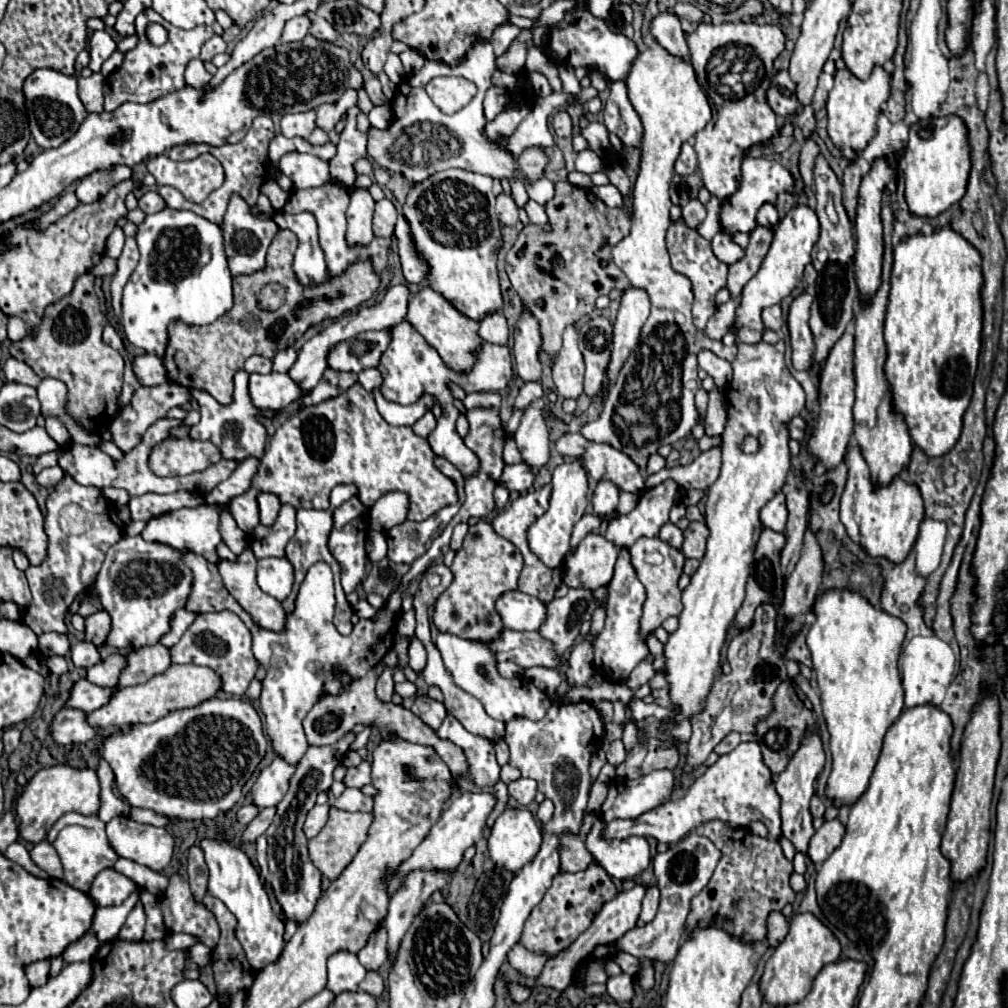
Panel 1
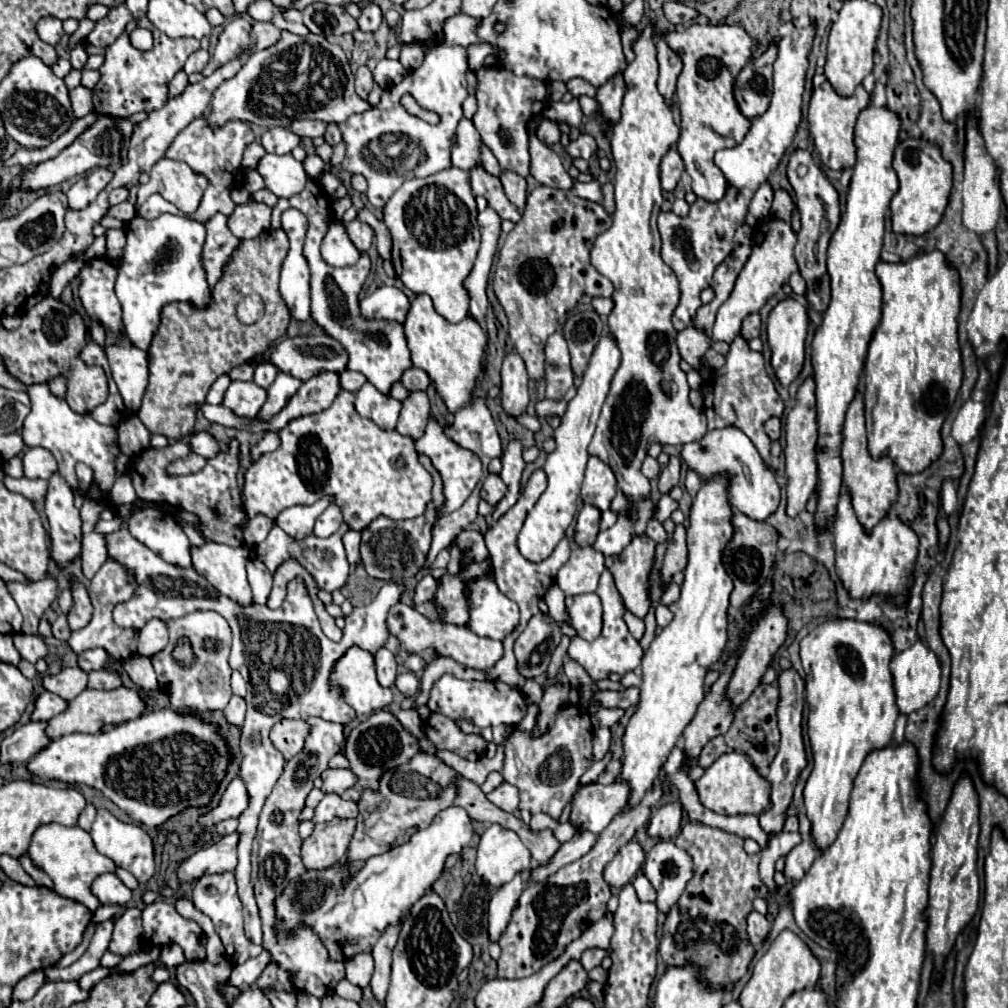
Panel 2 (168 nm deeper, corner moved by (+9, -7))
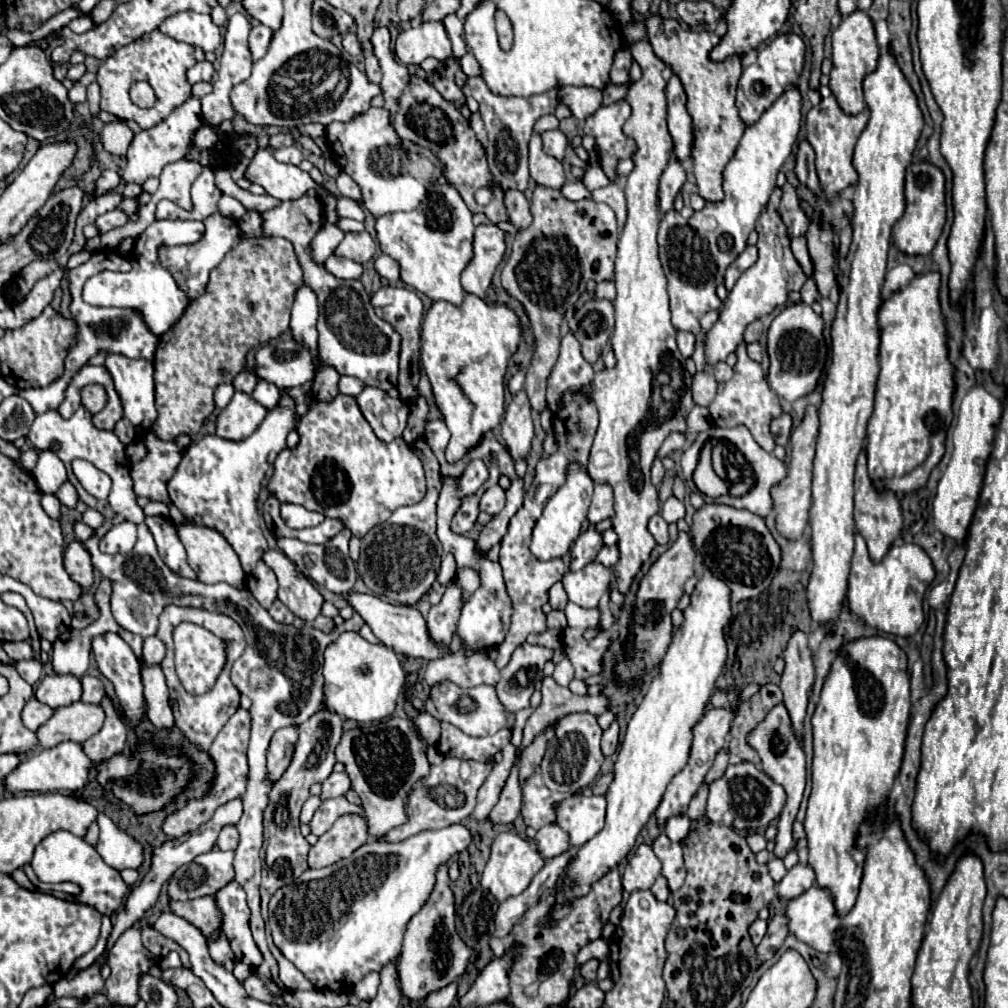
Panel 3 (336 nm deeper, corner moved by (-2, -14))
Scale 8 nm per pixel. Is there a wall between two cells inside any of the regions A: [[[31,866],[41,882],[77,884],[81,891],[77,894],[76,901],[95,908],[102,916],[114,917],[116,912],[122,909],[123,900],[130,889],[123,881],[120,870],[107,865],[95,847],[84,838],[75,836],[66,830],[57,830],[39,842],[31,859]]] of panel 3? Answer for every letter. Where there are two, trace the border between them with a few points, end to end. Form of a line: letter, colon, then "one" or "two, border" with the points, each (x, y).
A: one

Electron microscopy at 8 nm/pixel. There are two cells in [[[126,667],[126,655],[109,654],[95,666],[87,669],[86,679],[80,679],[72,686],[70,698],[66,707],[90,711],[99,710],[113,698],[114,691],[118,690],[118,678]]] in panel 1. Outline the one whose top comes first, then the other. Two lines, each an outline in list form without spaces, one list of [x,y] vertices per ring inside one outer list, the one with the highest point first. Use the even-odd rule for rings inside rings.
[[[109,654],[107,658],[99,661],[95,666],[90,666],[87,669],[86,679],[97,686],[118,686],[118,678],[121,677],[122,671],[126,667],[126,655]]]
[[[87,679],[78,680],[72,687],[66,707],[83,710],[87,714],[109,703],[110,698],[114,696],[114,691],[118,690],[118,686],[97,686]]]

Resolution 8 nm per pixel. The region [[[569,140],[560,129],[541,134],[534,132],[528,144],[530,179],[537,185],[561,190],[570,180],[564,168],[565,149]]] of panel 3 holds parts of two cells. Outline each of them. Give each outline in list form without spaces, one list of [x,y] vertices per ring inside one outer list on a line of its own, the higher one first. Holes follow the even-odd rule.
[[[560,129],[548,130],[541,136],[544,152],[564,162],[565,149],[569,144],[567,136]]]
[[[534,132],[528,144],[530,179],[537,185],[561,190],[570,180],[567,172],[563,169],[563,165],[564,162],[544,152],[542,136]]]

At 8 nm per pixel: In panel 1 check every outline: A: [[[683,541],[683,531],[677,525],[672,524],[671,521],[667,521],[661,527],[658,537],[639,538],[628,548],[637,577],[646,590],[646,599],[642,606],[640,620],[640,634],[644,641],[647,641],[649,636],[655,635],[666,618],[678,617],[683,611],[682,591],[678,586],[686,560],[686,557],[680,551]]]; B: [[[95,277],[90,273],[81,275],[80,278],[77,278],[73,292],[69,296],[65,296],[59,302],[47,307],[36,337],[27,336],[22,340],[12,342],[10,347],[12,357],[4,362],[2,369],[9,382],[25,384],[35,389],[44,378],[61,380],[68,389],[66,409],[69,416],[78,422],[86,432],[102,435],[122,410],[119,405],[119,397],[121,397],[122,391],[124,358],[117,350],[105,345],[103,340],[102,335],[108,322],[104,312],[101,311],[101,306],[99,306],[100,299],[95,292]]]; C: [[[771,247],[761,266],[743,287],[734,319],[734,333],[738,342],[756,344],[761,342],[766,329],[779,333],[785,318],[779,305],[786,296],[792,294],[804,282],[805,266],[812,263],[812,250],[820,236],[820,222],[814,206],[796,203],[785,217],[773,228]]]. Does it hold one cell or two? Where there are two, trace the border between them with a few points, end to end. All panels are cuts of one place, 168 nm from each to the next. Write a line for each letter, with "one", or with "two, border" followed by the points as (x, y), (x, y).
A: two, border (658, 537), (669, 544), (679, 550)
B: two, border (11, 357), (23, 361), (41, 379)
C: two, border (778, 304), (774, 303), (761, 313), (762, 323), (766, 328)

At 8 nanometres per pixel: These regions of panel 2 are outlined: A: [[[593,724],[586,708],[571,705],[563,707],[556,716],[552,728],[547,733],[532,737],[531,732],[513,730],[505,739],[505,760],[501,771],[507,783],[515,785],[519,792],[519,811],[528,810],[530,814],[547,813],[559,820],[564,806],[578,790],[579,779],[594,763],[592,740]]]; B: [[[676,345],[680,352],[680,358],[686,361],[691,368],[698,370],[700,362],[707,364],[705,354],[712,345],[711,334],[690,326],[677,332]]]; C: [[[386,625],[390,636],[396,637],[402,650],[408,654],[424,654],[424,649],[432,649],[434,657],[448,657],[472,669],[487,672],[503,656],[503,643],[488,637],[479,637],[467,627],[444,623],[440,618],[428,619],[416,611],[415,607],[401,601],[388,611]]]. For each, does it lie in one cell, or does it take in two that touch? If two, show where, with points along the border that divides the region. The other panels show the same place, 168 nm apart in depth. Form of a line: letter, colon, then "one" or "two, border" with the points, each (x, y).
A: one
B: one
C: one

